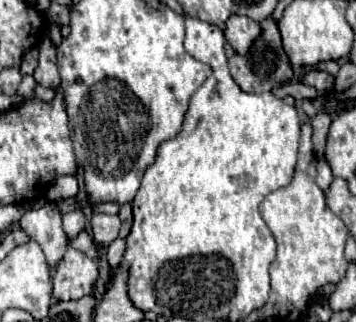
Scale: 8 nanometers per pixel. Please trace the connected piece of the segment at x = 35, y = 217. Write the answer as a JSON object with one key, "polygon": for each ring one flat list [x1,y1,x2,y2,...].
{"polygon":[[52,203,44,205,42,209,24,213,20,217,18,225,28,233,30,239,40,243,40,247,46,255,46,263,50,267,56,267,62,261,68,239,62,231,62,215,58,213,58,209]]}

